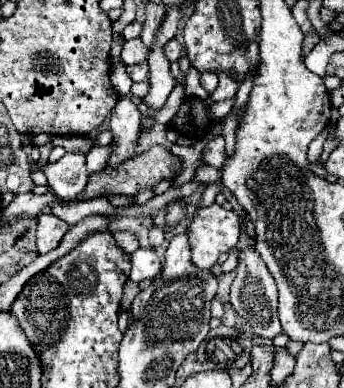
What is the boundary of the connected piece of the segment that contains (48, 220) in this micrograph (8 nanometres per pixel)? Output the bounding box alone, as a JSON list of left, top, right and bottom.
[36,213,70,255]

